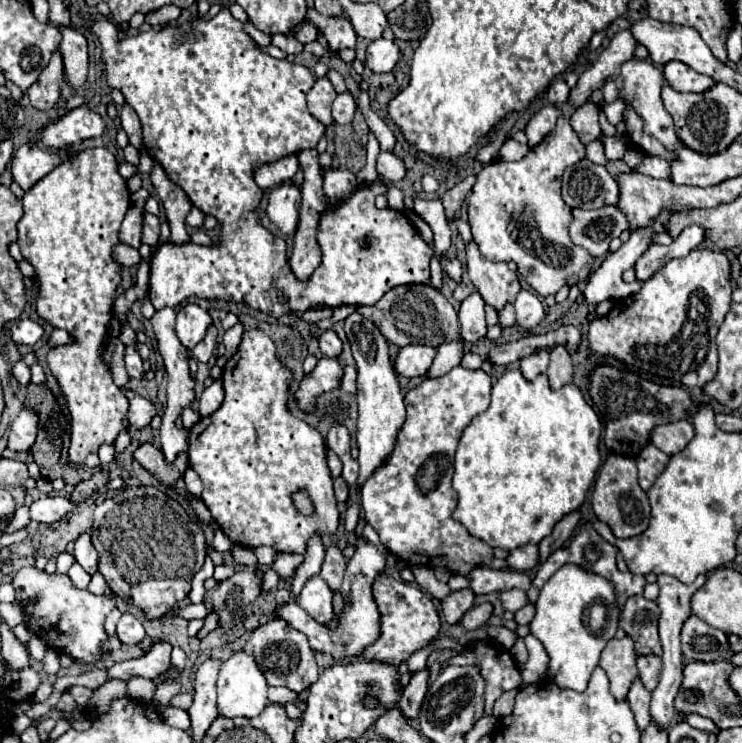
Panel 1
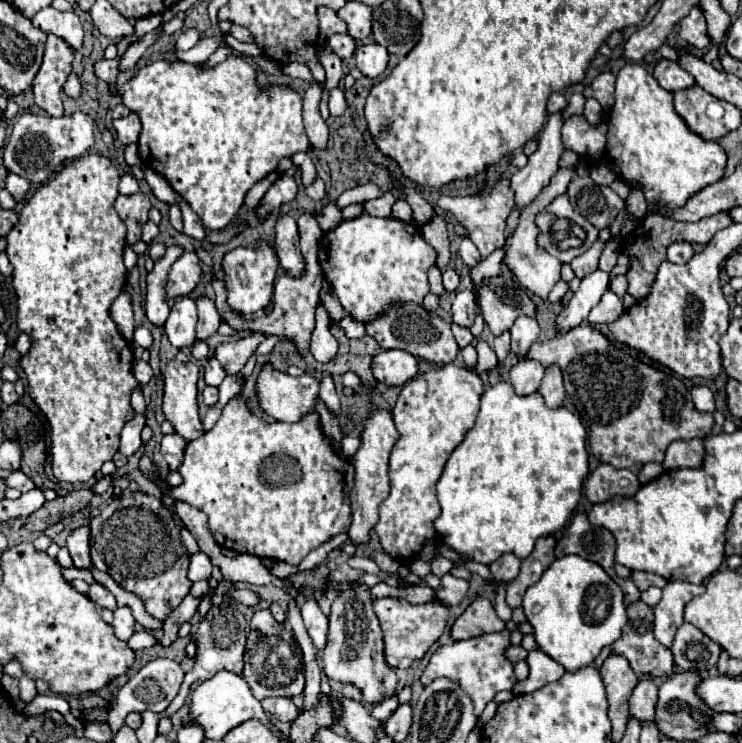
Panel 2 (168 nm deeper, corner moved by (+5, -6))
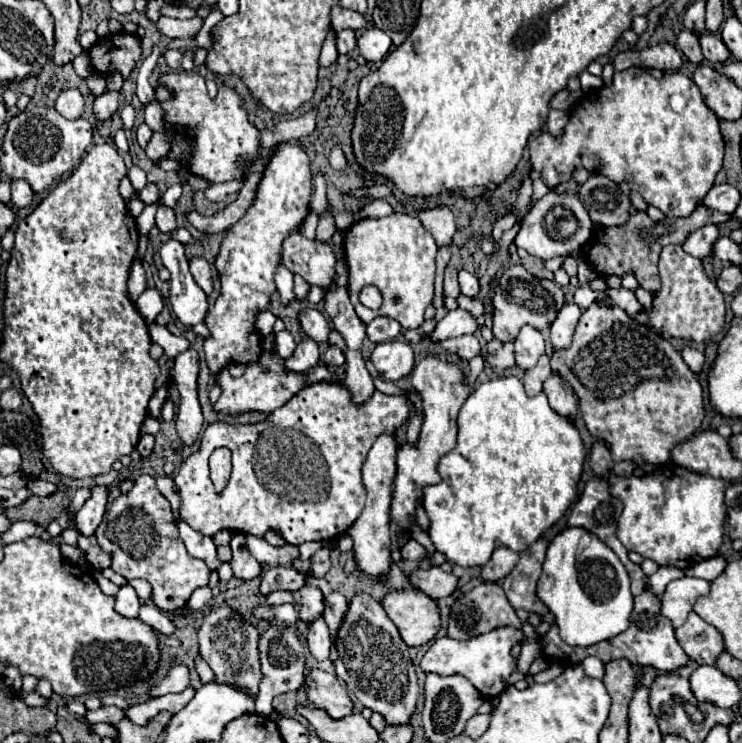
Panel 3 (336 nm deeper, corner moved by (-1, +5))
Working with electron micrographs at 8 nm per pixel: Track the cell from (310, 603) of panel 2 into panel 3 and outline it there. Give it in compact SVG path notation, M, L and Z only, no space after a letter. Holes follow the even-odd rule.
M318 618L310 630L308 630L308 636L306 636L306 646L310 650L310 654L316 658L316 660L326 660L328 654L330 654L330 634L328 634L328 626L324 622L324 618Z

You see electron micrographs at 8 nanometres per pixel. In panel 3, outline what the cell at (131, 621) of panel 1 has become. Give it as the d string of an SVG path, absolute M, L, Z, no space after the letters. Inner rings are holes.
M128 584L122 586L116 594L116 612L120 612L122 616L128 616L128 618L134 618L134 616L138 616L138 608L140 608L140 602L138 602L136 590Z

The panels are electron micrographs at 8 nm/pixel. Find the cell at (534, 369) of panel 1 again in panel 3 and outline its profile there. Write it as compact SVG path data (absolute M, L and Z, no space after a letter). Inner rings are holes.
M540 356L538 364L534 368L530 368L524 376L524 388L526 388L526 394L528 396L536 396L538 392L542 392L542 384L546 382L546 378L552 374L552 368L550 368L550 360L548 356Z

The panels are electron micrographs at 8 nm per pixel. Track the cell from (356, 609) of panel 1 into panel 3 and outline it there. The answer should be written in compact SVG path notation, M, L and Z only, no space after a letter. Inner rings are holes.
M356 594L350 602L346 618L338 630L338 660L336 676L348 688L348 692L366 708L384 716L386 724L402 726L408 724L418 702L418 680L408 646L402 640L396 624L388 618L382 604L372 600L368 594Z

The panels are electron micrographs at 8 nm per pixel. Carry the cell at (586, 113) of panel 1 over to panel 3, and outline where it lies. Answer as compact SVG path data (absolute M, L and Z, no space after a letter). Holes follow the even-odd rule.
M642 68L614 72L612 84L584 98L570 112L570 120L564 126L562 136L550 136L550 132L542 132L540 136L530 138L528 148L532 170L540 172L542 182L548 188L568 182L570 176L582 166L590 174L602 174L616 184L634 184L630 188L640 192L650 206L660 208L668 218L684 218L698 208L698 202L702 202L706 192L714 186L714 178L722 168L724 152L718 118L706 108L698 86L680 72L654 78Z

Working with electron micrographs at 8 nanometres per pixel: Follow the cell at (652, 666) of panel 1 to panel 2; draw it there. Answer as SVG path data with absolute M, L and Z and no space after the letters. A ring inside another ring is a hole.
M648 679L638 681L638 685L630 695L630 715L636 717L638 721L652 719L656 699L658 699L658 685Z

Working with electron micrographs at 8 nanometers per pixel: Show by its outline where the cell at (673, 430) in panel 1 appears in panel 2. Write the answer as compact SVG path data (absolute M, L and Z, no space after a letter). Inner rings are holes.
M678 439L668 445L662 467L666 471L682 467L698 467L702 463L702 457L704 457L702 439L686 439L686 441Z

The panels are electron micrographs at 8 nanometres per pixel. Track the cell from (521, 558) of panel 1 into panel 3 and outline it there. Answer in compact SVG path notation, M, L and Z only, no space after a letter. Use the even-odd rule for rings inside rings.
M498 548L494 550L494 554L490 556L490 560L482 566L480 572L480 580L486 582L500 582L504 576L510 574L510 570L516 566L518 562L518 554L512 552L510 548Z

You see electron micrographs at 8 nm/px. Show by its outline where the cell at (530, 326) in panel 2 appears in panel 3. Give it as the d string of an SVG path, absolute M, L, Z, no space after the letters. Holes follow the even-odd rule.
M524 326L518 338L514 340L514 348L516 348L516 366L522 370L530 370L544 354L544 338L536 328Z

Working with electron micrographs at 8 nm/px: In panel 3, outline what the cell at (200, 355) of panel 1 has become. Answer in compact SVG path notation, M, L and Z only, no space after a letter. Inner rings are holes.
M192 256L192 258L188 260L188 264L190 264L190 274L192 274L194 280L198 282L198 286L200 286L206 294L210 294L210 292L212 292L212 270L210 270L208 262L206 262L204 258L200 258L200 256Z

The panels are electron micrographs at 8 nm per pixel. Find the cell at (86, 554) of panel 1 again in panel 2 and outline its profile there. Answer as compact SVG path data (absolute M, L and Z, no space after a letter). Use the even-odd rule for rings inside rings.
M82 525L82 527L74 529L68 537L68 551L72 555L72 561L74 561L76 569L90 569L92 567L88 535L90 535L90 529L86 525Z

